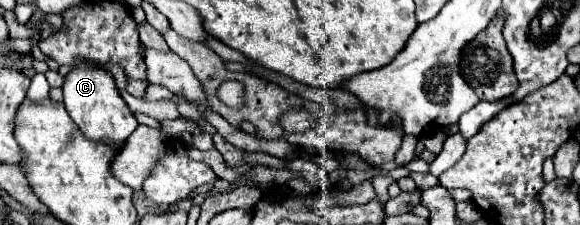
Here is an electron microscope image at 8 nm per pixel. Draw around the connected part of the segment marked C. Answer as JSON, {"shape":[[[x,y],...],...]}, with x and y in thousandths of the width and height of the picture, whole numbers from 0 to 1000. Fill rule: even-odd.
{"shape":[[[140,276],[126,293],[126,311],[112,338],[109,364],[109,436],[119,516],[143,578],[147,604],[157,604],[157,622],[209,640],[240,560],[229,498],[219,480],[216,444],[205,418],[195,329],[160,276]]]}

